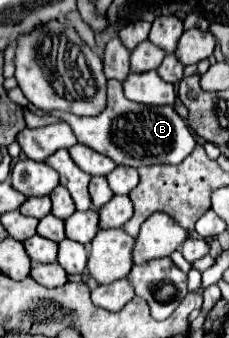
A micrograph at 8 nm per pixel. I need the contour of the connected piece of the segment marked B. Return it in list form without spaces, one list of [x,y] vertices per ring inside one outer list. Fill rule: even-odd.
[[[117,80],[107,84],[109,106],[99,116],[75,116],[71,112],[53,112],[53,116],[67,122],[77,140],[87,148],[109,156],[115,164],[123,166],[145,166],[145,164],[179,164],[193,148],[195,136],[189,132],[185,120],[173,110],[173,106],[147,106],[125,98],[123,86]]]

